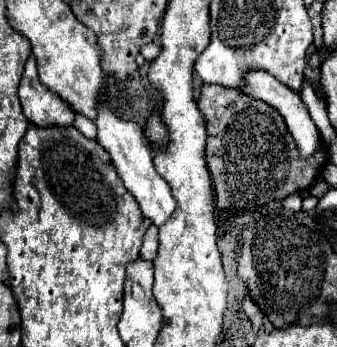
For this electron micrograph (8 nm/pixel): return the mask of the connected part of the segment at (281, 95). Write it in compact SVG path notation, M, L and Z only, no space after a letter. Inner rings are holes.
M249 71L249 75L245 75L245 79L247 79L247 95L265 101L267 105L275 107L281 113L281 117L285 119L285 125L287 125L289 133L293 135L293 141L303 157L313 157L315 153L321 151L321 135L319 135L313 119L309 117L305 103L299 99L297 93L293 93L289 87L285 87L281 81L277 81L273 75L267 75L265 71Z

